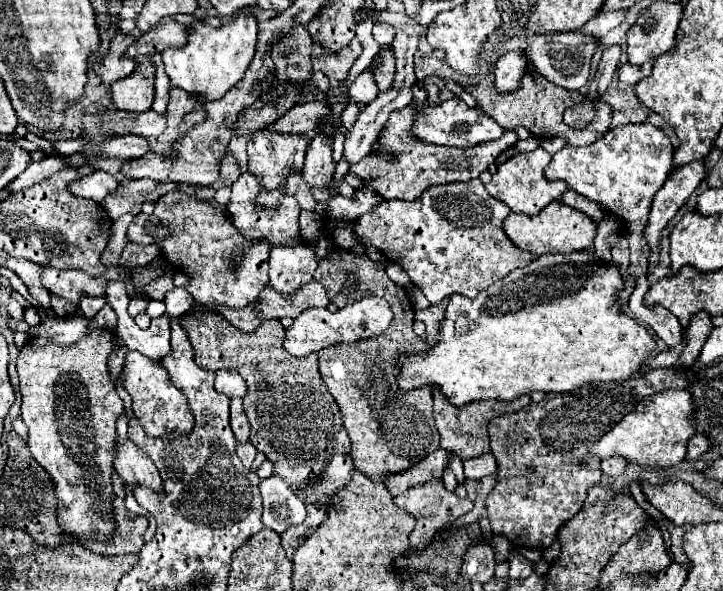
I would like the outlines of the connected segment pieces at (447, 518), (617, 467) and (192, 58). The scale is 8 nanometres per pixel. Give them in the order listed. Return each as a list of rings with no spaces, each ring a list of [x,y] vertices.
[[[439,479],[439,481],[427,481],[427,483],[423,483],[423,485],[413,485],[407,493],[393,497],[393,501],[395,501],[395,505],[399,505],[399,507],[405,509],[405,511],[409,511],[409,513],[417,519],[417,525],[415,525],[415,529],[413,529],[411,535],[409,535],[409,543],[411,543],[413,549],[419,549],[419,551],[431,541],[431,537],[433,537],[439,529],[451,525],[457,517],[465,515],[465,513],[471,511],[471,507],[473,507],[471,501],[463,501],[463,499],[459,499],[453,491],[445,489],[445,485],[443,485],[441,479]]]
[[[611,457],[601,463],[605,477],[621,477],[625,473],[625,459],[623,457]]]
[[[241,9],[241,13],[217,29],[203,21],[195,21],[191,25],[191,37],[187,37],[187,45],[183,45],[183,49],[167,49],[167,53],[163,53],[163,63],[171,85],[199,95],[201,101],[221,99],[243,77],[255,55],[259,33],[257,25],[257,17],[251,13],[251,9]]]

